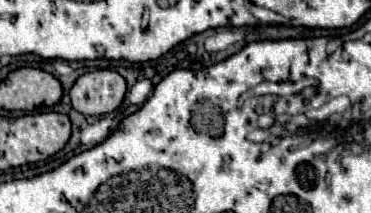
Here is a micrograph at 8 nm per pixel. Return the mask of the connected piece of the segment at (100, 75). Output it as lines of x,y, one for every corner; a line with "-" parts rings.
99,69
81,75
71,89
71,103
83,115
103,115
115,111
127,91
125,79
117,71

